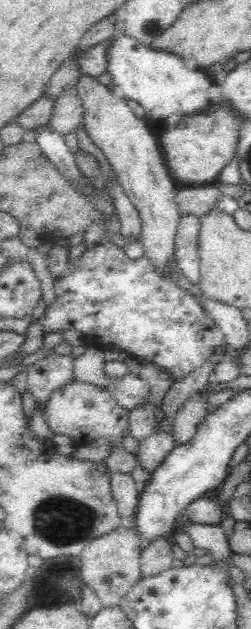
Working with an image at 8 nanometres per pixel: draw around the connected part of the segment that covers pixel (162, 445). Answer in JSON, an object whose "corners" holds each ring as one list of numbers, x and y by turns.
{"corners":[[154,429,148,437,142,437,138,441,138,455,136,455,135,461,137,462,135,463,152,475,170,451,174,449,175,441,172,433,168,434,162,430]]}

